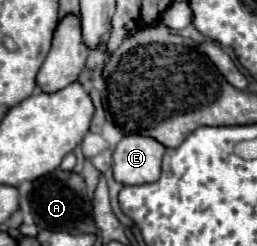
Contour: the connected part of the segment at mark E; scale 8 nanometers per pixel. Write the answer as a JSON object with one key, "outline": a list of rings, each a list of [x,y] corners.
{"outline":[[[126,135],[112,153],[114,179],[122,185],[154,183],[160,177],[160,161],[166,147],[152,137]]]}

